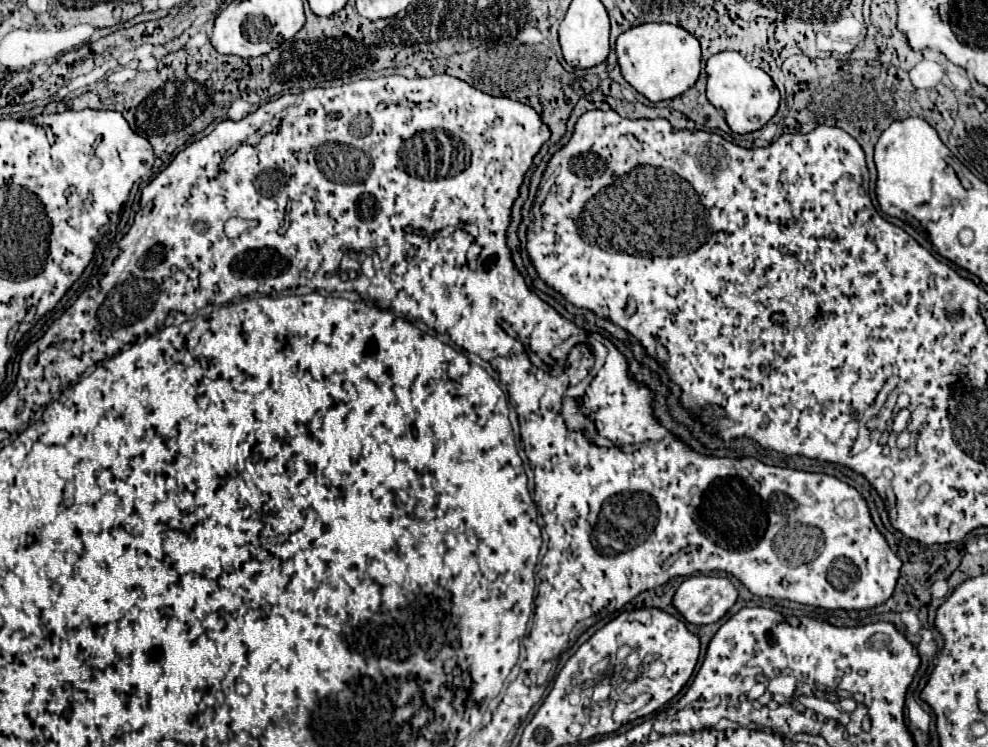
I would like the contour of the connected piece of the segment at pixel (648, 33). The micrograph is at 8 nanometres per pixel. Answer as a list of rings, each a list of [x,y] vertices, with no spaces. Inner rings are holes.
[[[641,24],[617,38],[617,58],[623,78],[651,102],[681,96],[699,78],[699,40],[673,24]]]

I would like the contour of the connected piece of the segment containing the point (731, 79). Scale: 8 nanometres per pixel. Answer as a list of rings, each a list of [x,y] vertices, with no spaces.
[[[719,52],[707,60],[707,100],[725,112],[735,134],[749,134],[765,126],[777,112],[779,92],[769,74],[753,68],[739,52]]]

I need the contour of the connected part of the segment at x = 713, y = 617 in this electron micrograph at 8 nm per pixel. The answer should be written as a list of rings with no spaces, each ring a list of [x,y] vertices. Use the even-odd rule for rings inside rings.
[[[691,576],[673,598],[673,606],[691,624],[713,624],[737,602],[739,592],[725,576]]]

